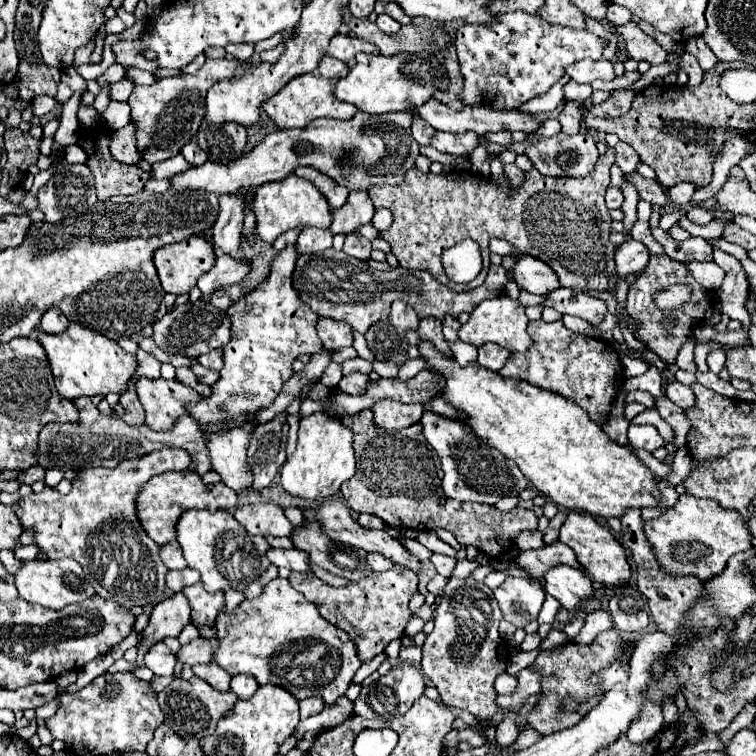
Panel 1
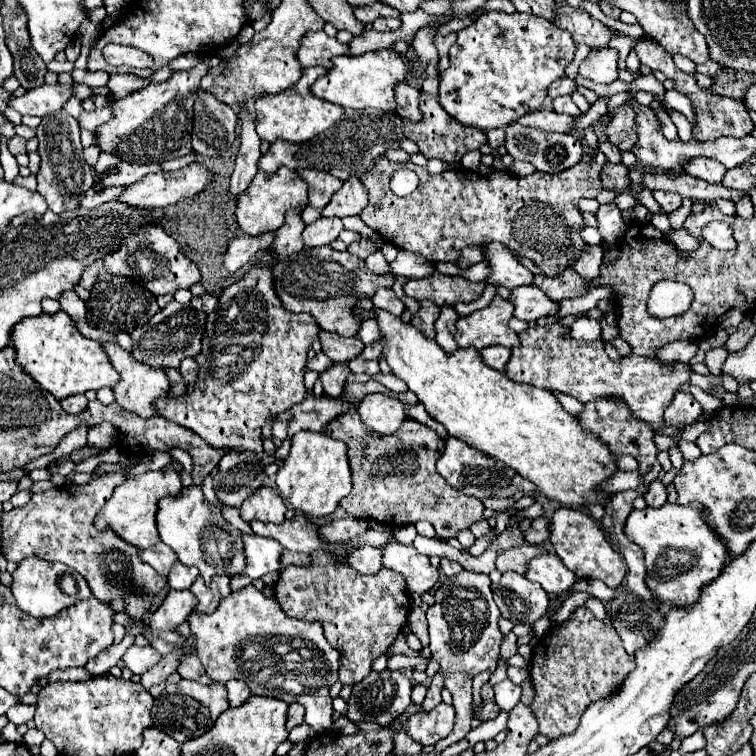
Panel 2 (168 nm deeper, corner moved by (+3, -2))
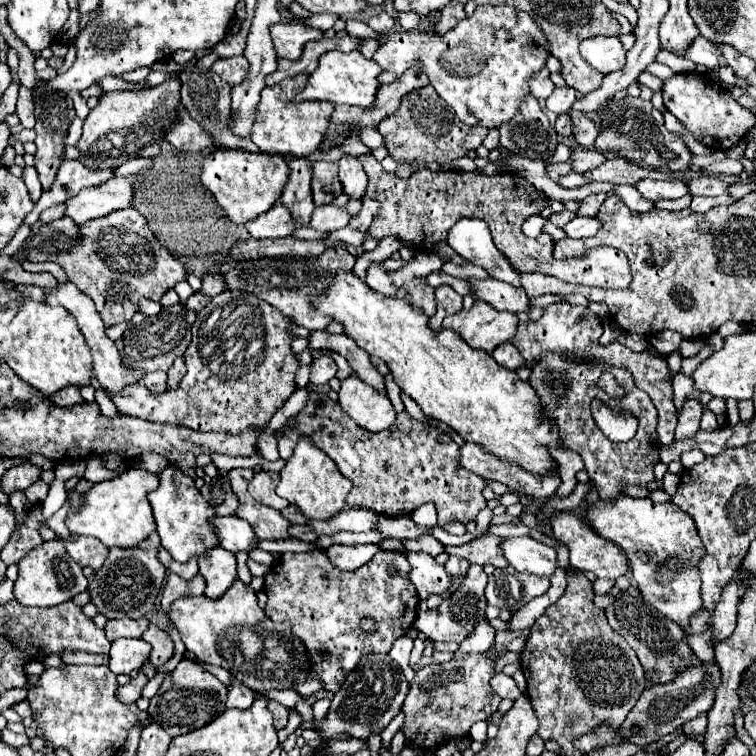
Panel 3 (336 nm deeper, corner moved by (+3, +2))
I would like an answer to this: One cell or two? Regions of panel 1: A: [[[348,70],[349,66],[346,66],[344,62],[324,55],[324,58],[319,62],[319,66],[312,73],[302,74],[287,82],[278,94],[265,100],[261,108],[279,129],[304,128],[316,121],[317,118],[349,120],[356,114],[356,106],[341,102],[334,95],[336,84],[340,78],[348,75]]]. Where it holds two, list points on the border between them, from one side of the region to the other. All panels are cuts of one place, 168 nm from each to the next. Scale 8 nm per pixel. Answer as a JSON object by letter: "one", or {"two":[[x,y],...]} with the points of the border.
{"A":"one"}

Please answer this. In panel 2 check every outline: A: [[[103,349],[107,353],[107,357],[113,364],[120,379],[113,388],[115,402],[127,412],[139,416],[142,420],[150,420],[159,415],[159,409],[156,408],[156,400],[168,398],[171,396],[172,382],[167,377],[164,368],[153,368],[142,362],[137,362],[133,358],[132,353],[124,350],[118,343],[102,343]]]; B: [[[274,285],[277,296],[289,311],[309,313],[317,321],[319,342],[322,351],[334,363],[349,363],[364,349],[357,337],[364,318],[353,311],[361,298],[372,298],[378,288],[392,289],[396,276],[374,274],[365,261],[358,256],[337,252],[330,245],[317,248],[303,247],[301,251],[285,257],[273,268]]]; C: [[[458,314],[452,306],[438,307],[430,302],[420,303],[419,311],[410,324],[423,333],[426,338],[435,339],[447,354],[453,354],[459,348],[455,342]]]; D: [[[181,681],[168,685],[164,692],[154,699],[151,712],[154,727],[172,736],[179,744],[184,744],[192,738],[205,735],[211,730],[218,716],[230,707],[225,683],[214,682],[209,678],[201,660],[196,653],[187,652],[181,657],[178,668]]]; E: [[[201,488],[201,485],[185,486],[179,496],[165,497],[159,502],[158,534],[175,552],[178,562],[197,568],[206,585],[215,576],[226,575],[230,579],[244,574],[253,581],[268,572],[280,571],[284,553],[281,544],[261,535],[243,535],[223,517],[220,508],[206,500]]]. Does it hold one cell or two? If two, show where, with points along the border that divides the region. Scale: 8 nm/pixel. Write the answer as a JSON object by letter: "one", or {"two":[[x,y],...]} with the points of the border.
{"A":"one","B":{"two":[[320,331],[335,331],[344,336],[356,337]]},"C":{"two":[[440,307],[434,322],[434,338]]},"D":{"two":[[181,679],[190,679],[205,684],[214,682]]},"E":{"two":[[244,535],[244,554],[244,573]]}}

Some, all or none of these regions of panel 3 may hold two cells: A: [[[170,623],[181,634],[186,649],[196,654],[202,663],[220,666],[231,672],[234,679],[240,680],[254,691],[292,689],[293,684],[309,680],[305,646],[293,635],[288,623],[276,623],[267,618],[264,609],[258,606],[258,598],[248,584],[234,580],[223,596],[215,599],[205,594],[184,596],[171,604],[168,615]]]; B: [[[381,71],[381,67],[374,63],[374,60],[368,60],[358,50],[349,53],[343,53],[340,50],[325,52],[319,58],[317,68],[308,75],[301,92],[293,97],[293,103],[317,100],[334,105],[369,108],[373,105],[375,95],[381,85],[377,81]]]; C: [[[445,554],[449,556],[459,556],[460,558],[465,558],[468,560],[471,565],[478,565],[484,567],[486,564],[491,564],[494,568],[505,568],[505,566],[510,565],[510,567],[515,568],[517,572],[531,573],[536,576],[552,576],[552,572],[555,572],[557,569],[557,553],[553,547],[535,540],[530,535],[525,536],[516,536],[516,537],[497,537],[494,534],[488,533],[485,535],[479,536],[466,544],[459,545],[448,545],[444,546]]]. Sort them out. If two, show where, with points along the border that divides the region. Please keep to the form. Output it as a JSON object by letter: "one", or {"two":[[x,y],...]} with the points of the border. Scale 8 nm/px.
{"A":"one","B":"one","C":{"two":[[500,537],[497,549],[508,564]]}}

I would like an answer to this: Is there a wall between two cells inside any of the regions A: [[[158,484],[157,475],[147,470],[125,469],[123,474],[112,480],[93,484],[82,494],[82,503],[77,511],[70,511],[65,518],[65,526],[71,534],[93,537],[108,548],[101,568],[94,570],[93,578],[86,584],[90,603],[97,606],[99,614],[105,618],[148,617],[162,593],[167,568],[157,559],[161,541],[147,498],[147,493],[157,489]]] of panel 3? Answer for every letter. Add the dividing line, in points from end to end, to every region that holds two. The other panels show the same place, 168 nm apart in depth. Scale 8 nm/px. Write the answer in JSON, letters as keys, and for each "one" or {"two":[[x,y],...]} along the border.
{"A":{"two":[[155,531],[150,532],[132,547],[111,546],[108,549]]}}

